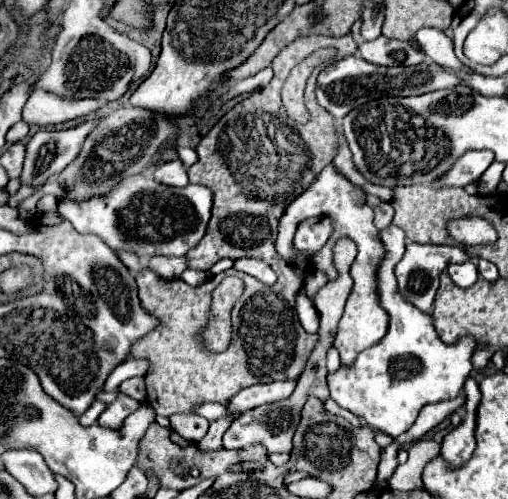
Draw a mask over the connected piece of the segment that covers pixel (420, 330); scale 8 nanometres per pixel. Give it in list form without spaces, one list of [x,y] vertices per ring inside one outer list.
[[[390,225],[380,231],[380,237],[384,245],[384,259],[380,261],[376,273],[376,295],[380,307],[390,317],[388,335],[380,341],[380,345],[368,347],[359,353],[352,365],[340,365],[338,371],[328,373],[326,383],[330,397],[340,407],[362,417],[372,429],[396,439],[414,423],[424,405],[458,397],[466,377],[472,371],[470,357],[476,343],[468,337],[461,339],[458,345],[446,345],[440,341],[432,315],[408,303],[398,291],[394,265],[404,255],[404,231]]]

